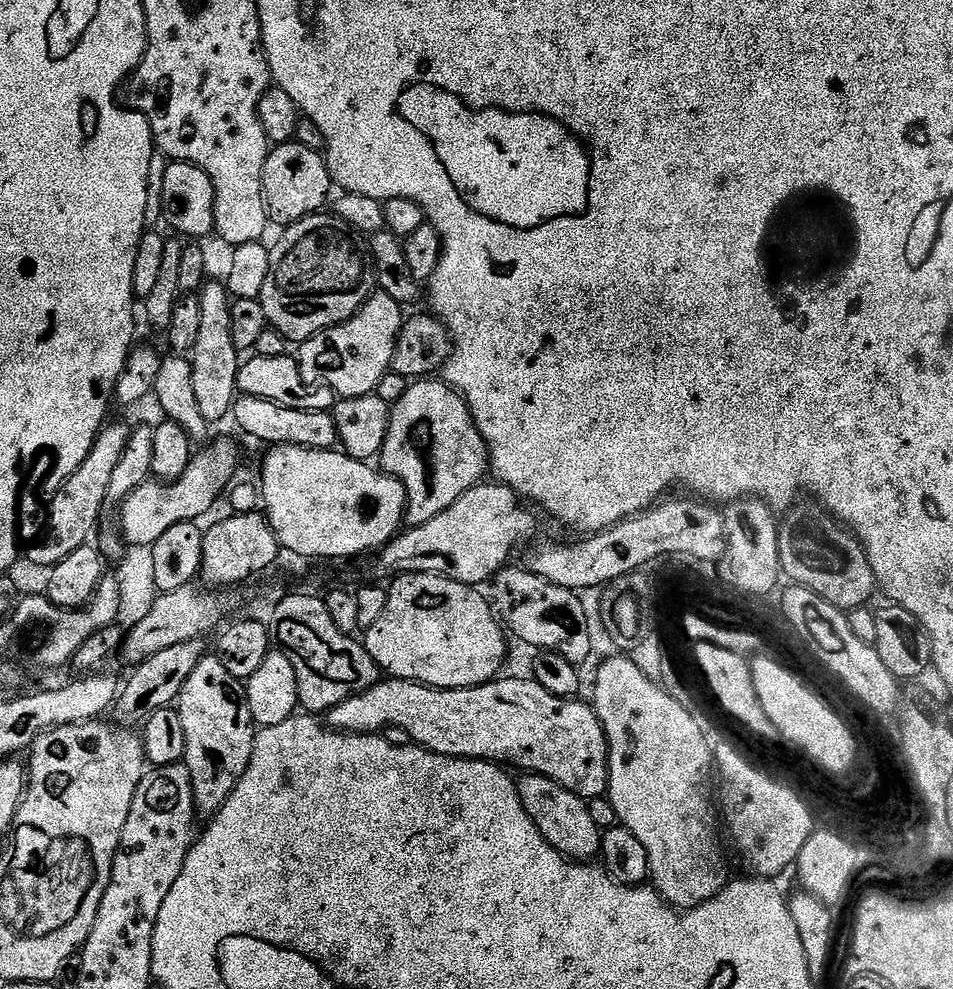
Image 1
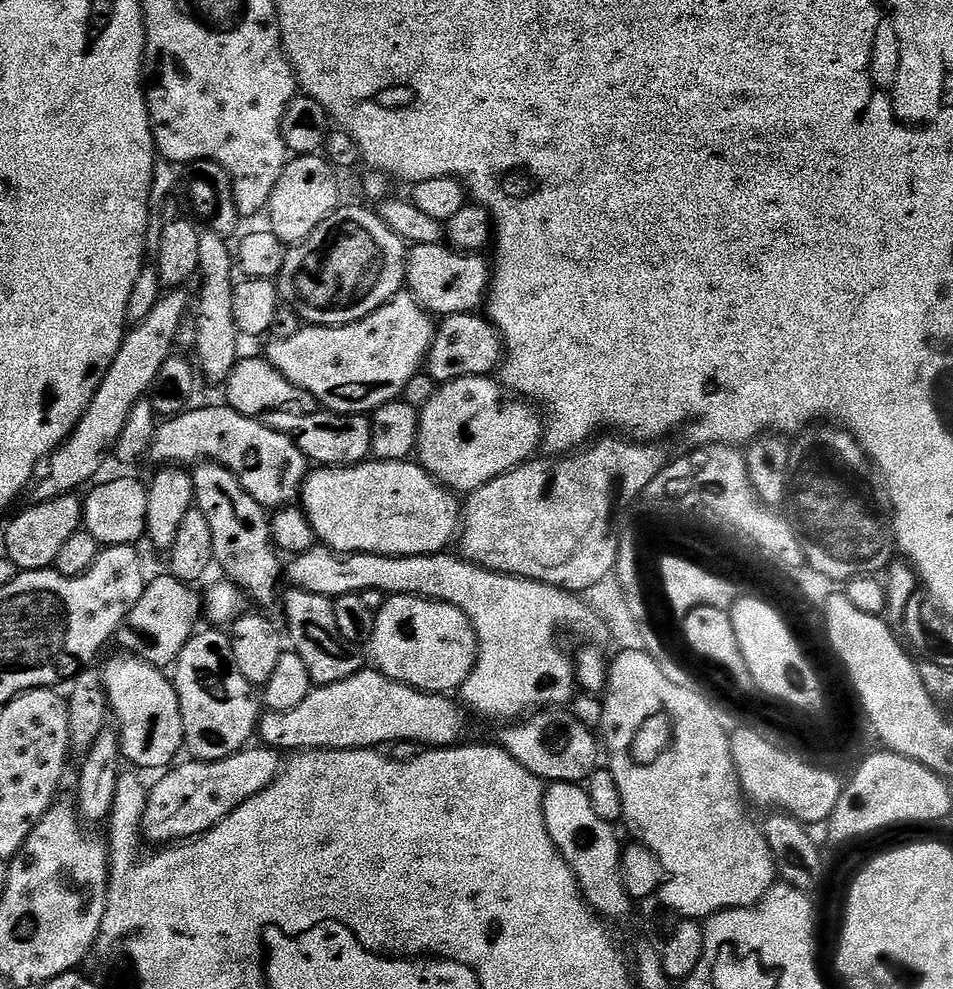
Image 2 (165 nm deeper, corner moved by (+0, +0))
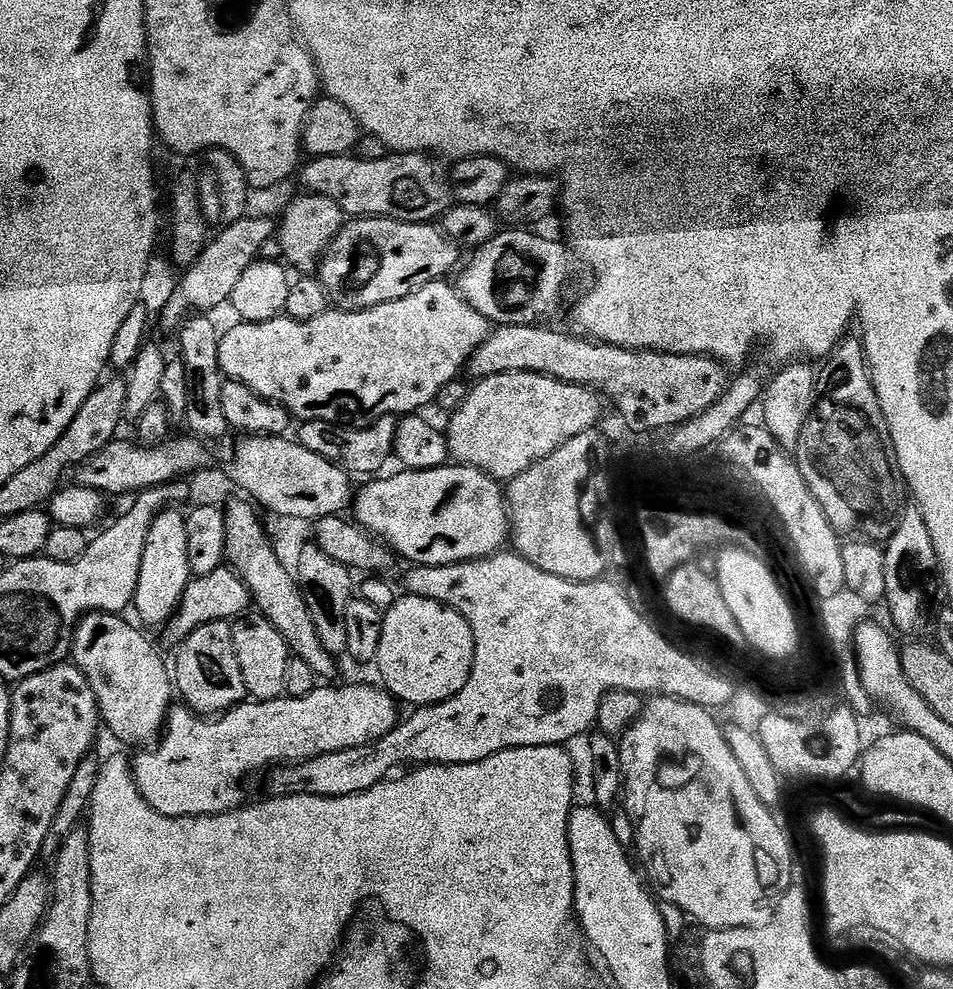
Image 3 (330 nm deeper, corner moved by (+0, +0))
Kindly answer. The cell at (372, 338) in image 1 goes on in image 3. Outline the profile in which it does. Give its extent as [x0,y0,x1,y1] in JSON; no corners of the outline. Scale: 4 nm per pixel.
[218,279,490,428]

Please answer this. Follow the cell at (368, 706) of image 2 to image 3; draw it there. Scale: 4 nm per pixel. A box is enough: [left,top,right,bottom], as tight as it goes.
[132,684,398,818]

